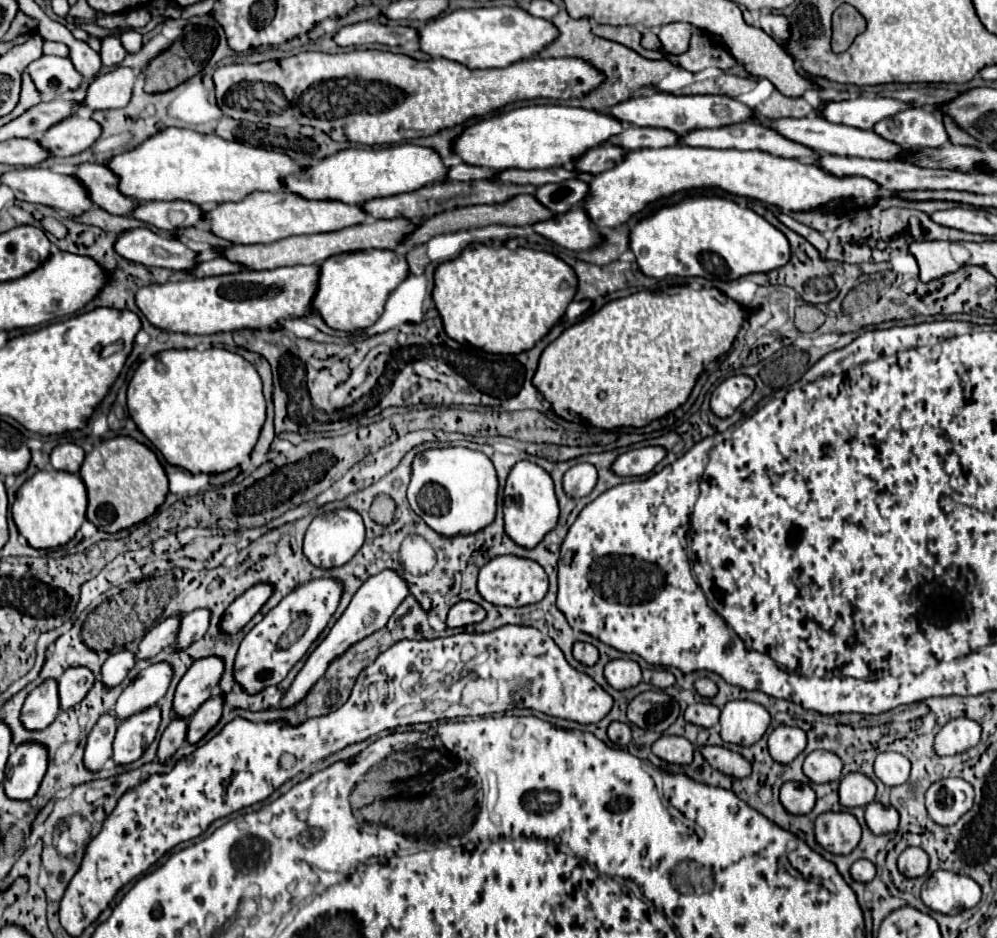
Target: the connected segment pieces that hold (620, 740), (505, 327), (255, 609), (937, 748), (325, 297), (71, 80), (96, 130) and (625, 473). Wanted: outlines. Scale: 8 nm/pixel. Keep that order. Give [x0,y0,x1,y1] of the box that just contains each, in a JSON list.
[[609,723,631,745],[433,245,577,355],[219,585,271,635],[933,717,981,757],[313,249,409,331],[27,55,83,101],[41,115,101,157],[611,447,665,477]]

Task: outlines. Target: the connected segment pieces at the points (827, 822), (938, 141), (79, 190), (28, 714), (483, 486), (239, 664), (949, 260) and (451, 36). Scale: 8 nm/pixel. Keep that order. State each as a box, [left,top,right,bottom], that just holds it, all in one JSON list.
[[815,813,861,855],[873,107,949,149],[1,167,93,217],[19,679,59,731],[407,447,499,535],[233,579,343,695],[911,241,961,283],[421,7,559,69]]

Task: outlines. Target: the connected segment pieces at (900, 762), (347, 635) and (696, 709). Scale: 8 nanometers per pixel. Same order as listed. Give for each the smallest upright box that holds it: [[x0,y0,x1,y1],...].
[[875,753,911,787],[279,571,409,709],[685,703,719,727]]

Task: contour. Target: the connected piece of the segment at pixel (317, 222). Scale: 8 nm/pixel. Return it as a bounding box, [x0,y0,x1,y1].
[207,191,367,245]

